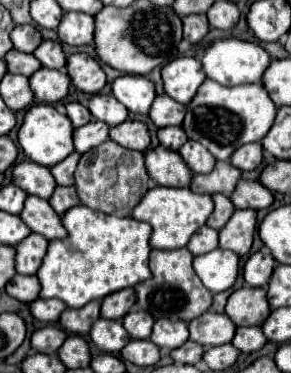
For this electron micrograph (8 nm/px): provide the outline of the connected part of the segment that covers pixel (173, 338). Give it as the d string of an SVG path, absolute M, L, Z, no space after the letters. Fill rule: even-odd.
M158 319L154 323L150 341L154 341L160 349L178 349L188 341L188 325L184 321Z

